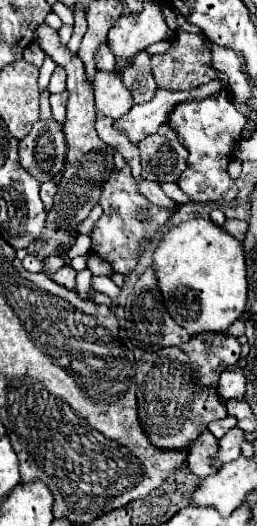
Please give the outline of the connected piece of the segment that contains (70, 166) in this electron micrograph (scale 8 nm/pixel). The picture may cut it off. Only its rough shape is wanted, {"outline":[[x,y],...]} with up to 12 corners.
{"outline":[[46,23],[40,45],[68,73],[68,155],[52,209],[28,245],[46,273],[62,269],[114,169],[96,133],[92,87]]}

